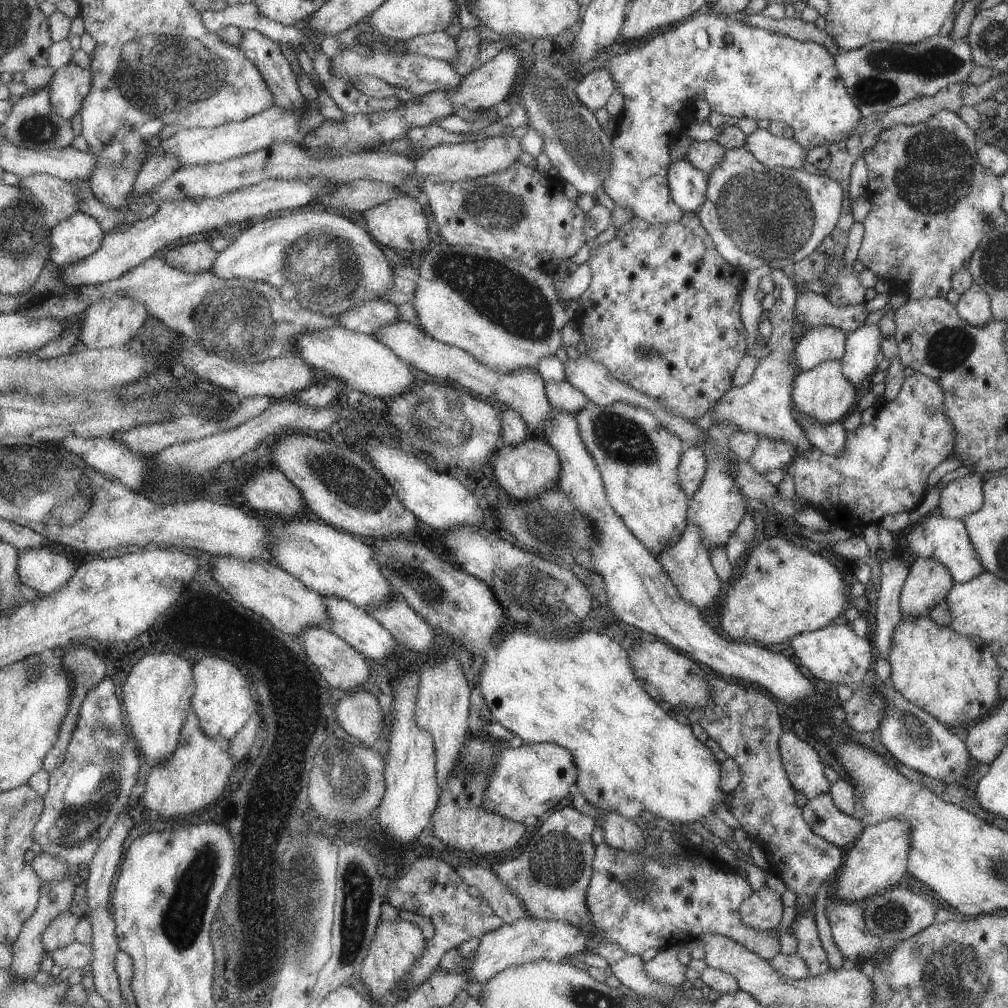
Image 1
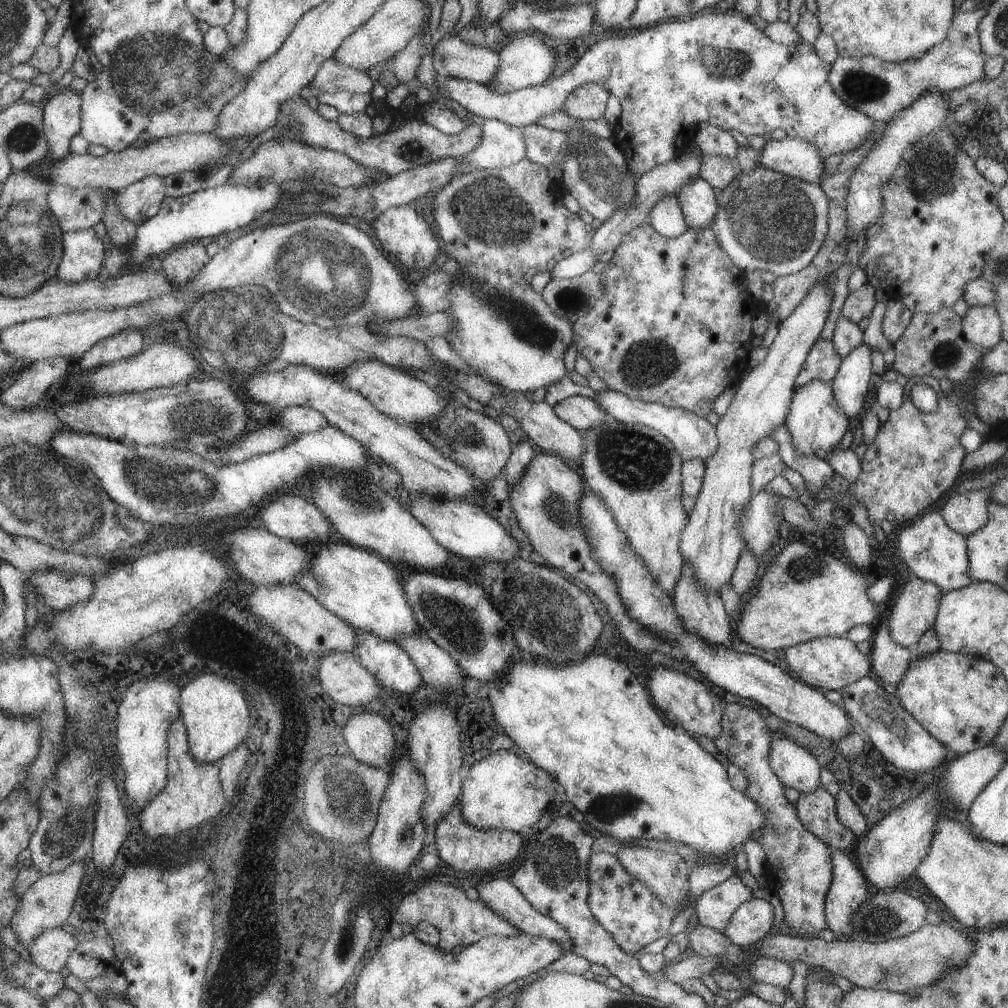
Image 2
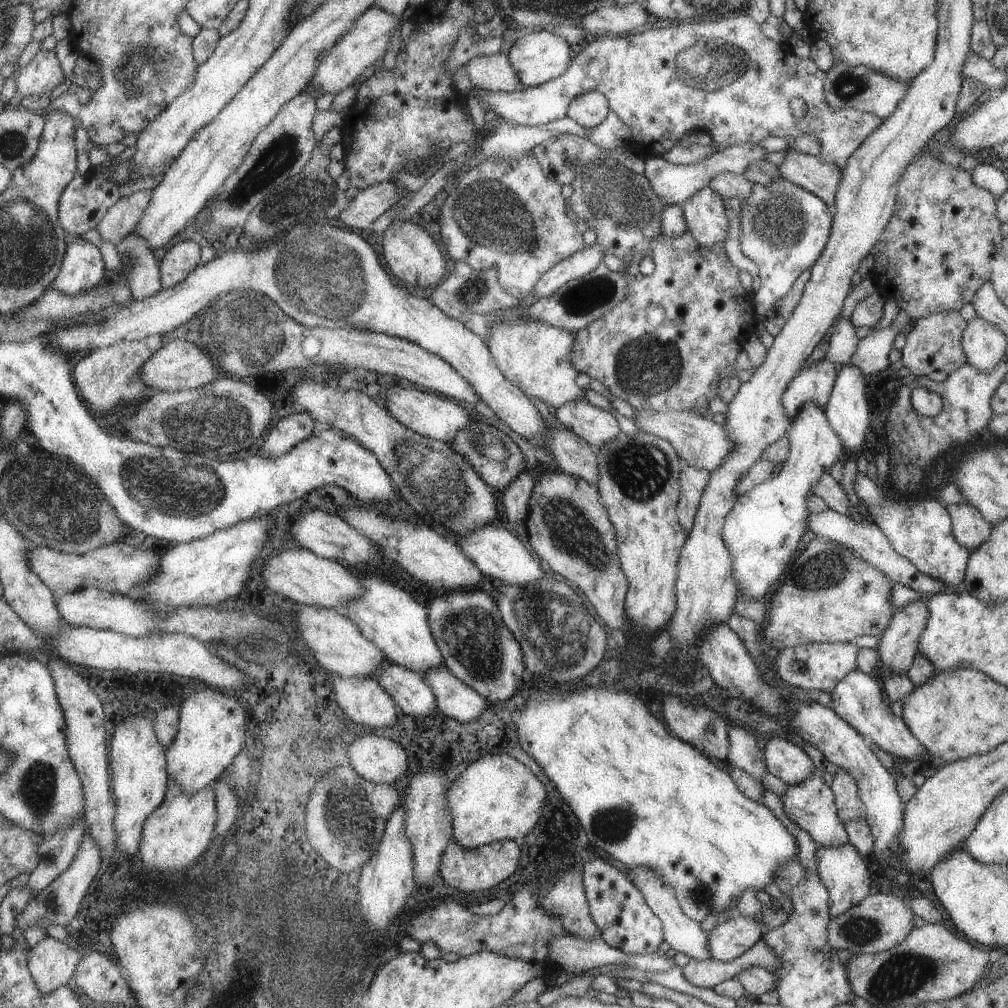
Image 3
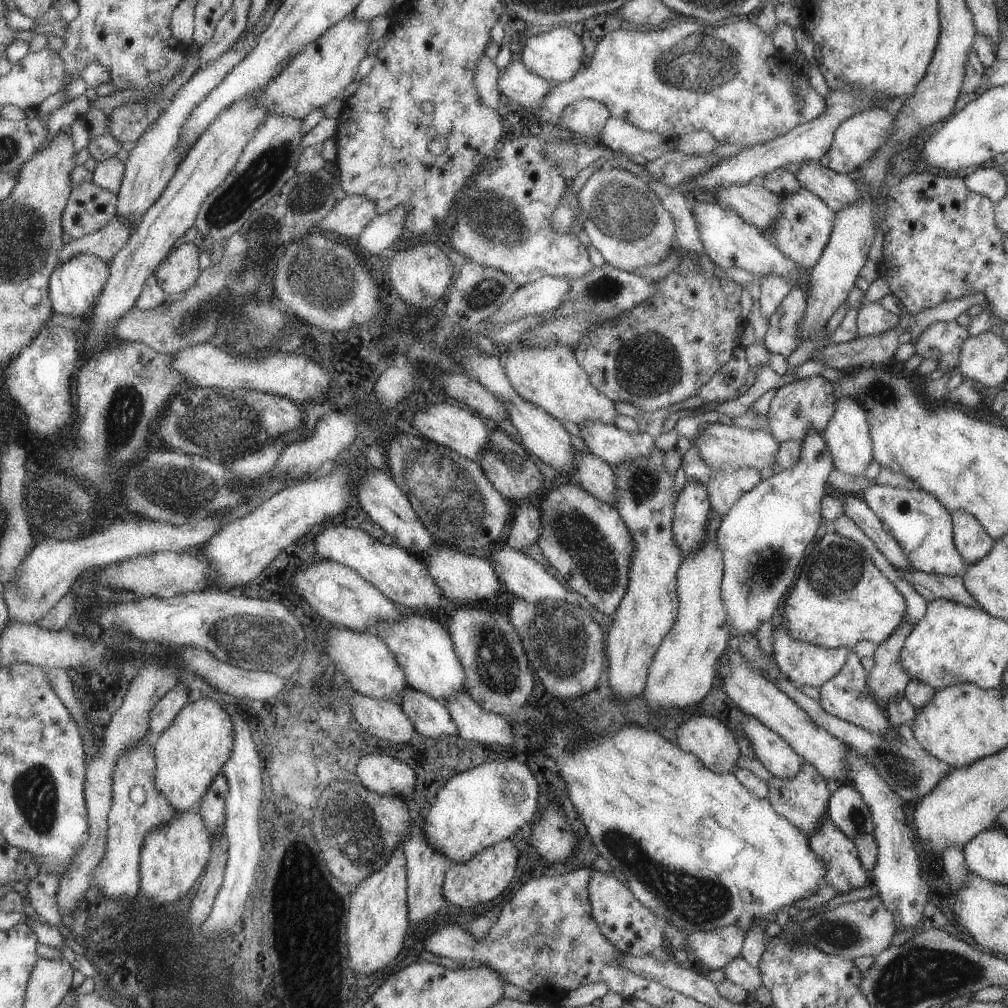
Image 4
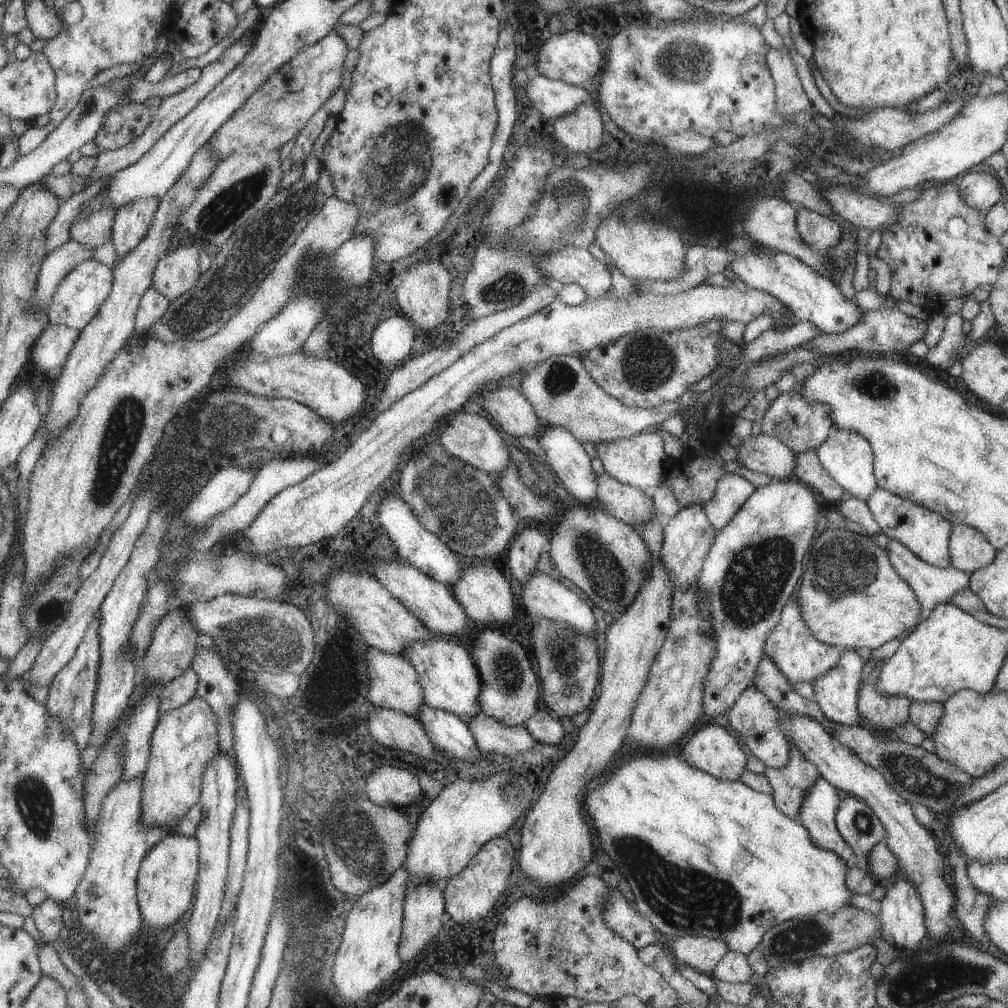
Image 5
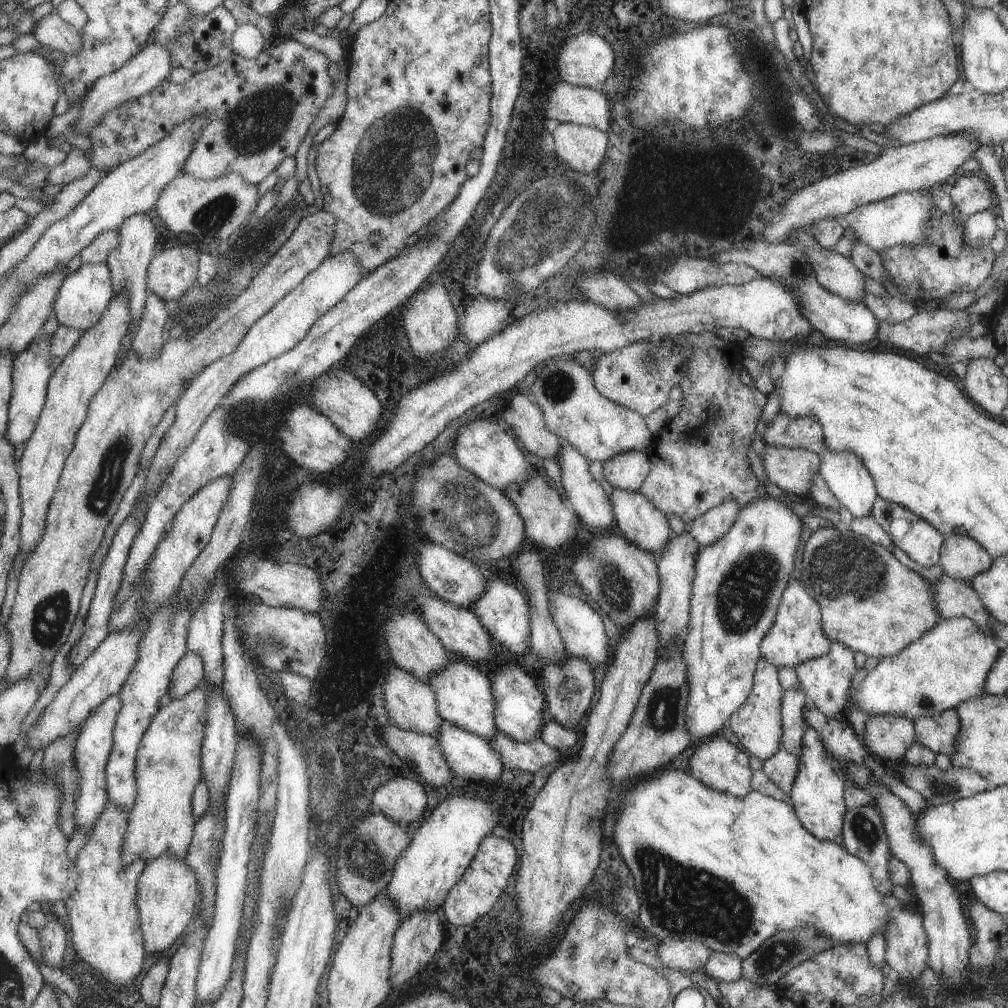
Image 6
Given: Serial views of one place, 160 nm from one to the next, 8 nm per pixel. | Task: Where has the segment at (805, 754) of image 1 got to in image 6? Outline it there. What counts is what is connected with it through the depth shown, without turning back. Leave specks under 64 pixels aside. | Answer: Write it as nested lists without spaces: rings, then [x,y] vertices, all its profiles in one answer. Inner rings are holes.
[[[759,658],[757,668],[753,676],[754,684],[750,688],[750,694],[745,702],[729,719],[729,728],[733,736],[739,741],[739,746],[751,756],[757,756],[759,760],[769,759],[781,746],[781,686],[777,682],[777,670],[768,660]]]

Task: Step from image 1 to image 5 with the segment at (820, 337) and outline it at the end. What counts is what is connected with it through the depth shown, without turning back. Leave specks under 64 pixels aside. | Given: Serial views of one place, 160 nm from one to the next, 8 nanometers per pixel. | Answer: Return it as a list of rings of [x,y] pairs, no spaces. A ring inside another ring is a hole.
[[[799,382],[785,394],[779,394],[777,398],[770,401],[769,408],[760,419],[761,433],[771,438],[777,438],[783,442],[791,452],[795,454],[816,450],[827,440],[833,421],[830,417],[830,408],[827,404],[819,402],[807,402],[805,398],[799,396]]]

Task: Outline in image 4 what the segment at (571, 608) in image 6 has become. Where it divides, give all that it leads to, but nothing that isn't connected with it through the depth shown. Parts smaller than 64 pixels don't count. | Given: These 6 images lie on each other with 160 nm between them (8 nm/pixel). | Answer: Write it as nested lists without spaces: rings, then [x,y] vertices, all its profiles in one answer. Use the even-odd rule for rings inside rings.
[[[503,543],[499,548],[495,547],[490,555],[485,558],[491,560],[491,564],[494,564],[494,573],[499,577],[499,580],[503,581],[504,590],[516,596],[517,599],[526,600],[528,603],[534,603],[541,599],[575,603],[576,594],[568,594],[567,590],[551,574],[547,573],[539,562],[531,556],[525,555],[524,552]]]

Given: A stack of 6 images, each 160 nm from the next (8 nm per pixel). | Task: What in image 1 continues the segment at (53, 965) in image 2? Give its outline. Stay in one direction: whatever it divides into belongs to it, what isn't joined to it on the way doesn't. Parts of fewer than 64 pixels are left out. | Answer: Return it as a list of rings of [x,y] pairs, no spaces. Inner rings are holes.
[[[65,911],[53,920],[49,928],[43,933],[43,942],[48,955],[51,951],[65,948],[77,940],[75,928],[79,924],[79,919],[79,914],[75,914],[73,911]]]

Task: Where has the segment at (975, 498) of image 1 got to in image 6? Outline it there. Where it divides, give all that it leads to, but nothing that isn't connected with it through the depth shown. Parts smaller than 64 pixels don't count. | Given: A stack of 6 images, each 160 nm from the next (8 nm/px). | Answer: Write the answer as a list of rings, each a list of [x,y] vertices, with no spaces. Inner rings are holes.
[[[951,534],[942,541],[938,564],[942,573],[945,576],[949,576],[951,580],[971,581],[976,575],[987,571],[987,568],[990,568],[992,563],[993,559],[990,557],[990,554],[981,545],[977,544],[975,540],[971,540],[967,536]]]

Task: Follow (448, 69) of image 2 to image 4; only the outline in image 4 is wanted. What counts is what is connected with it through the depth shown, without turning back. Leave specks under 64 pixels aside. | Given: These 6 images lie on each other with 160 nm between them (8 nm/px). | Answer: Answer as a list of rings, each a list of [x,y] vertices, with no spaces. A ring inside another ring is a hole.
[[[510,60],[498,75],[498,92],[506,96],[513,107],[529,111],[537,108],[541,100],[557,86],[553,80],[544,80],[528,72],[519,60]]]

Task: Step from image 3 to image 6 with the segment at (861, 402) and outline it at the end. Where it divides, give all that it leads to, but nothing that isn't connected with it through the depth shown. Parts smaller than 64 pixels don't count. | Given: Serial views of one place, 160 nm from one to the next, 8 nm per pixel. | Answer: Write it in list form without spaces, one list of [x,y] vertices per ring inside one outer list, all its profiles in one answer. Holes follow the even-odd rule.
[[[825,446],[818,455],[820,463],[817,472],[823,477],[825,484],[828,484],[829,490],[840,506],[846,508],[853,517],[869,515],[878,496],[871,475],[866,471],[864,464],[852,452],[832,451]]]

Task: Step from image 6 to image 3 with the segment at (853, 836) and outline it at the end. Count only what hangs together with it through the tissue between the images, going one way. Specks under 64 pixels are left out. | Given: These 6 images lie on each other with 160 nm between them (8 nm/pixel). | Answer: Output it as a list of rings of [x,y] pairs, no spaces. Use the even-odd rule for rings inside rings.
[[[838,768],[834,775],[830,789],[834,794],[834,803],[837,807],[837,816],[843,825],[848,820],[859,818],[859,809],[863,808],[863,803],[858,795],[857,785],[845,769]]]

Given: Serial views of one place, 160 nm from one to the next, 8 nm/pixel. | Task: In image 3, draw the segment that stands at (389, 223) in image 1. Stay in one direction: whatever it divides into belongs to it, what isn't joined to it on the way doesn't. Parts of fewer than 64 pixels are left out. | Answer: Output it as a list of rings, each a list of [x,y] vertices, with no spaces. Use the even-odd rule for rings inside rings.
[[[409,218],[393,219],[390,222],[383,232],[381,248],[391,274],[406,284],[405,286],[411,286],[413,290],[417,290],[418,293],[426,293],[441,280],[445,260],[439,248],[431,240],[431,236],[417,224],[409,222]]]

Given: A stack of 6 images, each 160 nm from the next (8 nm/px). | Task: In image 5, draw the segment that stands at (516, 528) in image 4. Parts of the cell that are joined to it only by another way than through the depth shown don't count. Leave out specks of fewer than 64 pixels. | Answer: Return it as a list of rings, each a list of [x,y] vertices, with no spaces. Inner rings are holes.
[[[526,523],[519,536],[511,542],[511,548],[507,548],[508,573],[520,585],[525,586],[529,576],[536,571],[541,549],[548,540],[537,526]]]

